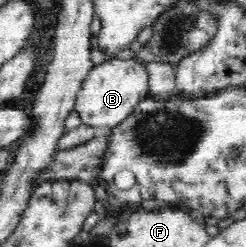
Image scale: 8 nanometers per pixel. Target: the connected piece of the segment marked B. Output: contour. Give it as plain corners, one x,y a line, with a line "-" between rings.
124,54
93,66
84,78
75,101
75,109
85,126
91,127
96,132
109,131
119,127
120,123
134,111
134,107
148,94
149,77
144,66
131,55

